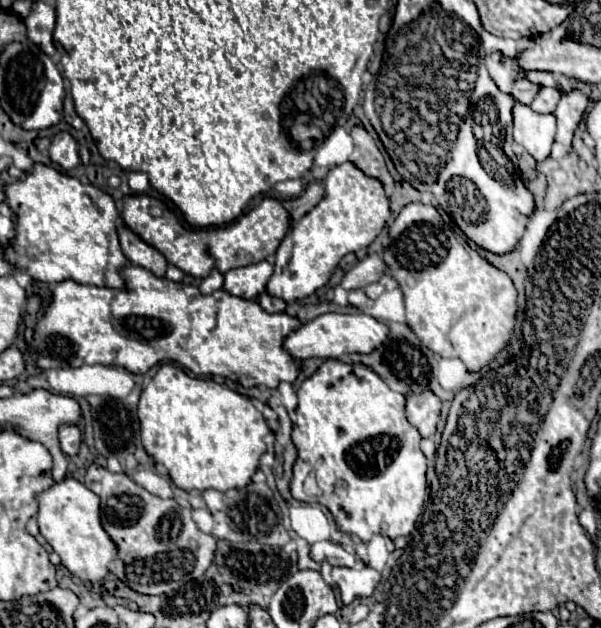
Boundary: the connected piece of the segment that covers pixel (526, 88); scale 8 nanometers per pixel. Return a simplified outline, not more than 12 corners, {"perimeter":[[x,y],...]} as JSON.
{"perimeter":[[519,79],[511,95],[529,105],[539,85],[529,79]]}

